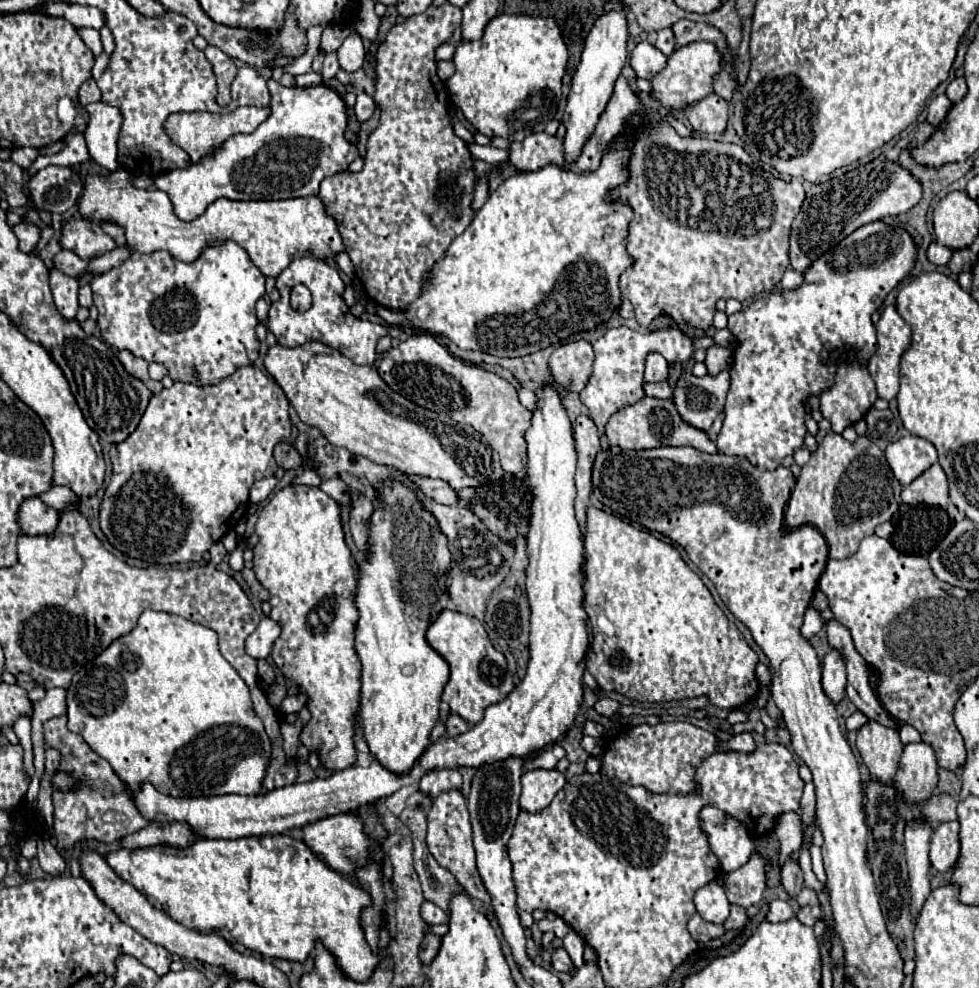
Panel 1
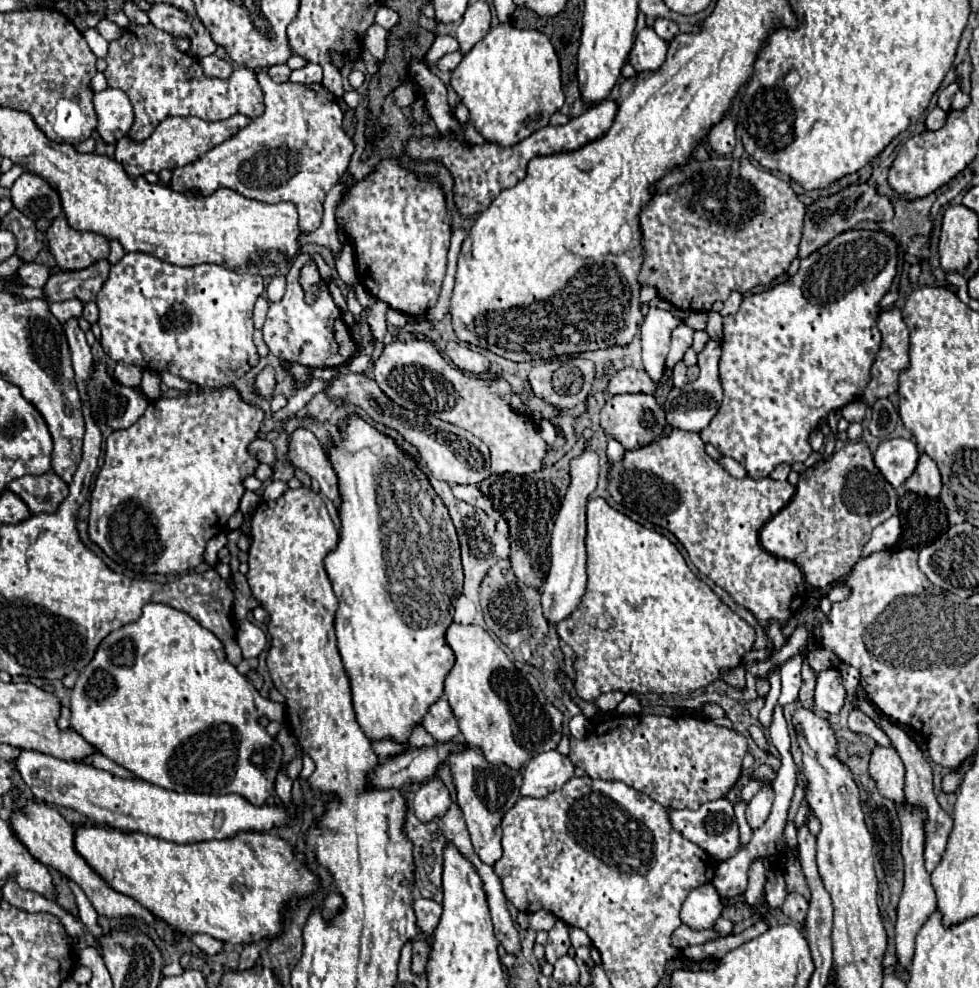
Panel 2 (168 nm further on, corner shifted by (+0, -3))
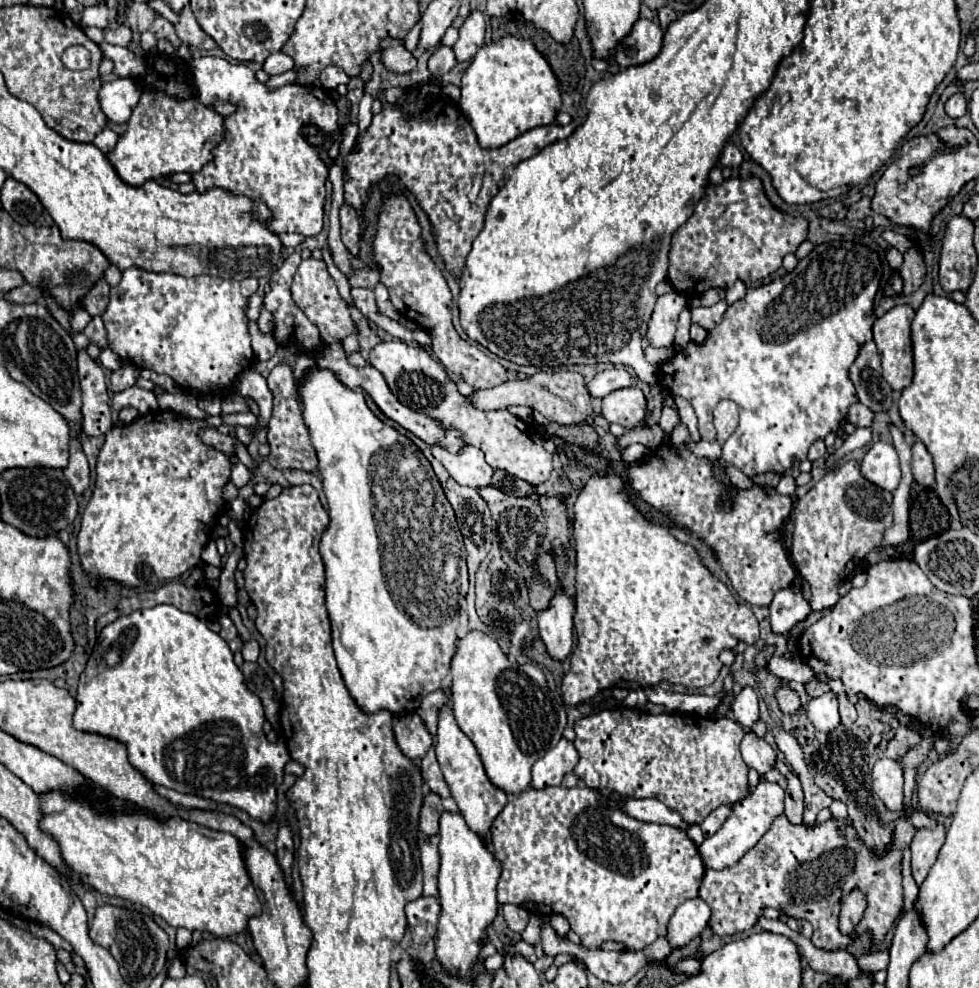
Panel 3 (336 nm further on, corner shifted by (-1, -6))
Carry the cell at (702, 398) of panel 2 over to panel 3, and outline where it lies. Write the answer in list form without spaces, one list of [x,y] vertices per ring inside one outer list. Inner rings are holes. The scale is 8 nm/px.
[[[663,407],[661,421],[659,421],[661,429],[663,429],[665,433],[671,433],[679,423],[681,423],[681,419],[679,419],[679,411],[677,411],[675,407]]]

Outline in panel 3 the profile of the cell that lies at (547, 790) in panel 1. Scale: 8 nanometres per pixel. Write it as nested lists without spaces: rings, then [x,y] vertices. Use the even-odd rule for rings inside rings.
[[[561,739],[543,759],[539,759],[533,765],[533,789],[545,789],[545,787],[557,787],[561,785],[565,773],[571,773],[579,761],[579,755],[571,741]]]

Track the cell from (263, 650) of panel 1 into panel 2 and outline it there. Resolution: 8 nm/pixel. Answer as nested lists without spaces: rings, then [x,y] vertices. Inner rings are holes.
[[[242,620],[236,624],[236,642],[244,658],[256,658],[266,646],[266,634],[258,626]]]

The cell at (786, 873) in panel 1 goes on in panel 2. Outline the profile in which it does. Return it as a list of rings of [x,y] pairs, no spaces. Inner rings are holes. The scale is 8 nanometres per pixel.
[[[792,892],[792,894],[786,896],[786,902],[784,902],[784,906],[782,906],[782,912],[784,912],[790,920],[794,920],[794,922],[798,922],[798,924],[804,924],[806,914],[808,914],[808,900],[802,898],[800,894]]]

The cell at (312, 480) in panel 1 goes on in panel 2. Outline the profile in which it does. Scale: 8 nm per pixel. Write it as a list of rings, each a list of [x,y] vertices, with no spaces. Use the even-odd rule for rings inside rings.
[[[272,480],[272,482],[268,482],[268,486],[266,486],[266,490],[264,490],[264,500],[272,500],[272,498],[280,498],[280,494],[284,494],[284,490],[286,490],[288,486],[286,486],[286,482],[276,482],[276,480]]]

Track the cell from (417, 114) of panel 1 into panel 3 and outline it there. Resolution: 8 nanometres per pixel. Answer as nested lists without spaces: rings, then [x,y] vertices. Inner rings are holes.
[[[387,193],[383,197],[383,205],[377,217],[377,227],[373,237],[373,261],[381,269],[381,283],[387,287],[395,309],[403,317],[431,331],[433,351],[449,373],[461,375],[463,381],[473,385],[475,389],[491,389],[509,379],[507,371],[495,359],[491,359],[475,345],[463,341],[457,335],[451,323],[451,303],[453,303],[451,291],[447,287],[447,281],[441,269],[427,253],[427,247],[421,235],[421,225],[417,221],[417,215],[409,199],[401,193]]]

